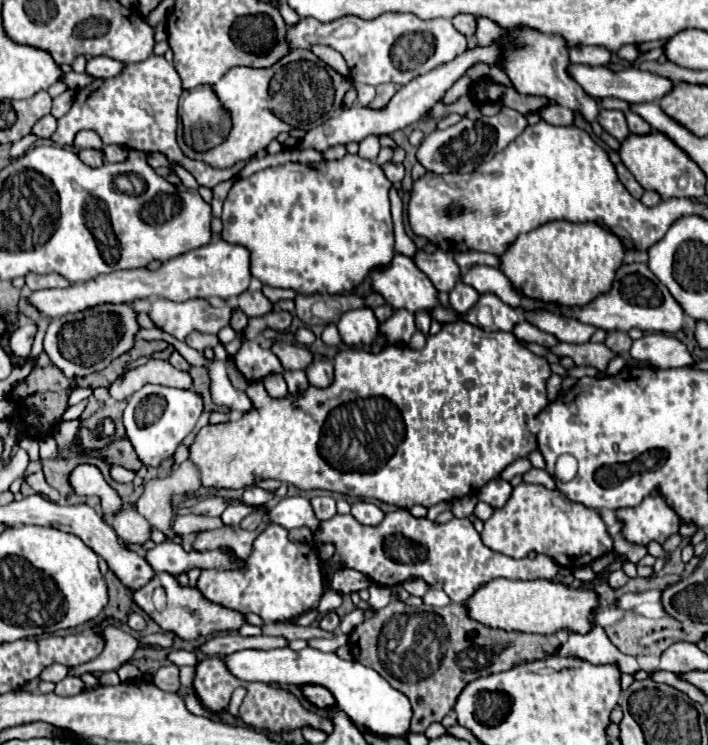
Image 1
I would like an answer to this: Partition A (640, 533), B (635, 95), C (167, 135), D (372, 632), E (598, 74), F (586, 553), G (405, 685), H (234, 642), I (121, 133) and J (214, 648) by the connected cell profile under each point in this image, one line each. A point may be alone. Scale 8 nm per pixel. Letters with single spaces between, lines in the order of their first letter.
A
B E
C I
D G
F
H J

